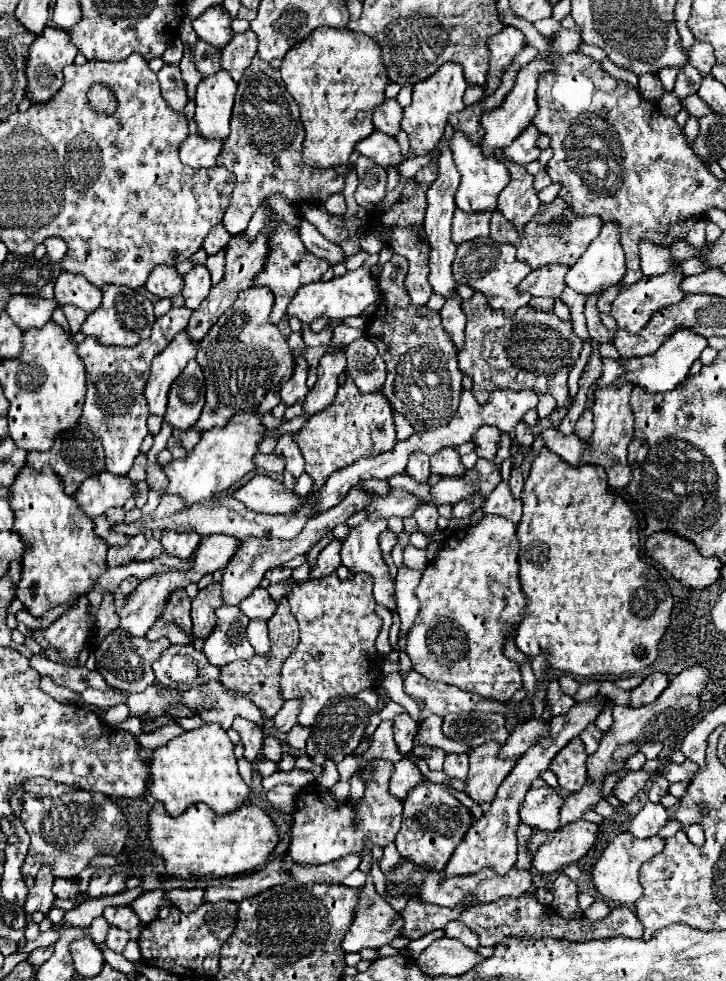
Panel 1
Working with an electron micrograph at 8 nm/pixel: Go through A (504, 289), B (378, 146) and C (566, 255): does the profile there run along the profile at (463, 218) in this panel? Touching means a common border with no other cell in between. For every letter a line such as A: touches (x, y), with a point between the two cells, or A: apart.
A: touches (473, 239)
B: apart
C: touches (489, 224)

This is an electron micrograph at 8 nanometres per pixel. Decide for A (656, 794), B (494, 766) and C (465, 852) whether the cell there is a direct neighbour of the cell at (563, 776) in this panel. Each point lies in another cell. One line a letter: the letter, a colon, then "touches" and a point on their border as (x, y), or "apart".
A: apart
B: apart
C: touches (561, 749)

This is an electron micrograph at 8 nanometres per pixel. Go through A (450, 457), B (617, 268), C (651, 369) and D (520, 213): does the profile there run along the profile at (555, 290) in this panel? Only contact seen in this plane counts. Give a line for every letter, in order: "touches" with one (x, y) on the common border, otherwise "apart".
A: apart
B: touches (564, 277)
C: apart
D: apart

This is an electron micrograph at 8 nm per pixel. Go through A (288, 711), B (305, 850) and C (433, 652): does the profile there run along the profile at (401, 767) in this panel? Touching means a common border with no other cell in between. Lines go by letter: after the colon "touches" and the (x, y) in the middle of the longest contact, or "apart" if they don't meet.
A: apart
B: touches (388, 784)
C: apart

